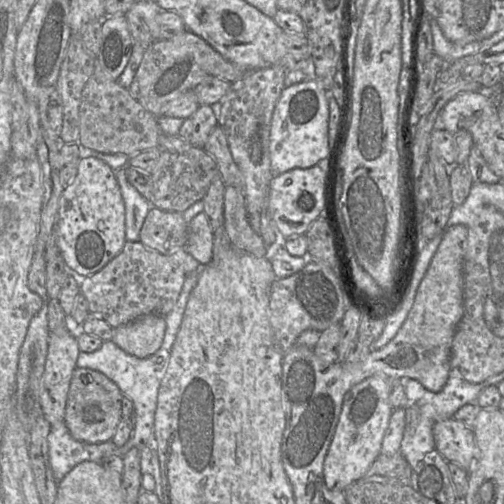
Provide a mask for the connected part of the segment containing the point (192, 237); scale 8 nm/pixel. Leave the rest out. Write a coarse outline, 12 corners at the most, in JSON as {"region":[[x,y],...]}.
{"region":[[207,215],[188,223],[184,249],[201,265],[213,260],[213,235]]}

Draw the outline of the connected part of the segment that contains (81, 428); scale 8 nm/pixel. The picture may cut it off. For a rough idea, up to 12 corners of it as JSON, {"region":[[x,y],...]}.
{"region":[[76,368],[64,416],[71,436],[111,441],[122,420],[119,387]]}

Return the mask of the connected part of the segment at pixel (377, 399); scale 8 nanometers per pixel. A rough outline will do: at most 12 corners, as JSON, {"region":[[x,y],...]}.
{"region":[[373,375],[345,394],[323,464],[344,491],[381,454],[394,411],[389,380]]}

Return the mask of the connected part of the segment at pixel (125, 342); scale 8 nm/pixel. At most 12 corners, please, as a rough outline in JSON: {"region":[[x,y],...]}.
{"region":[[147,314],[116,328],[111,340],[144,359],[159,350],[163,315]]}

